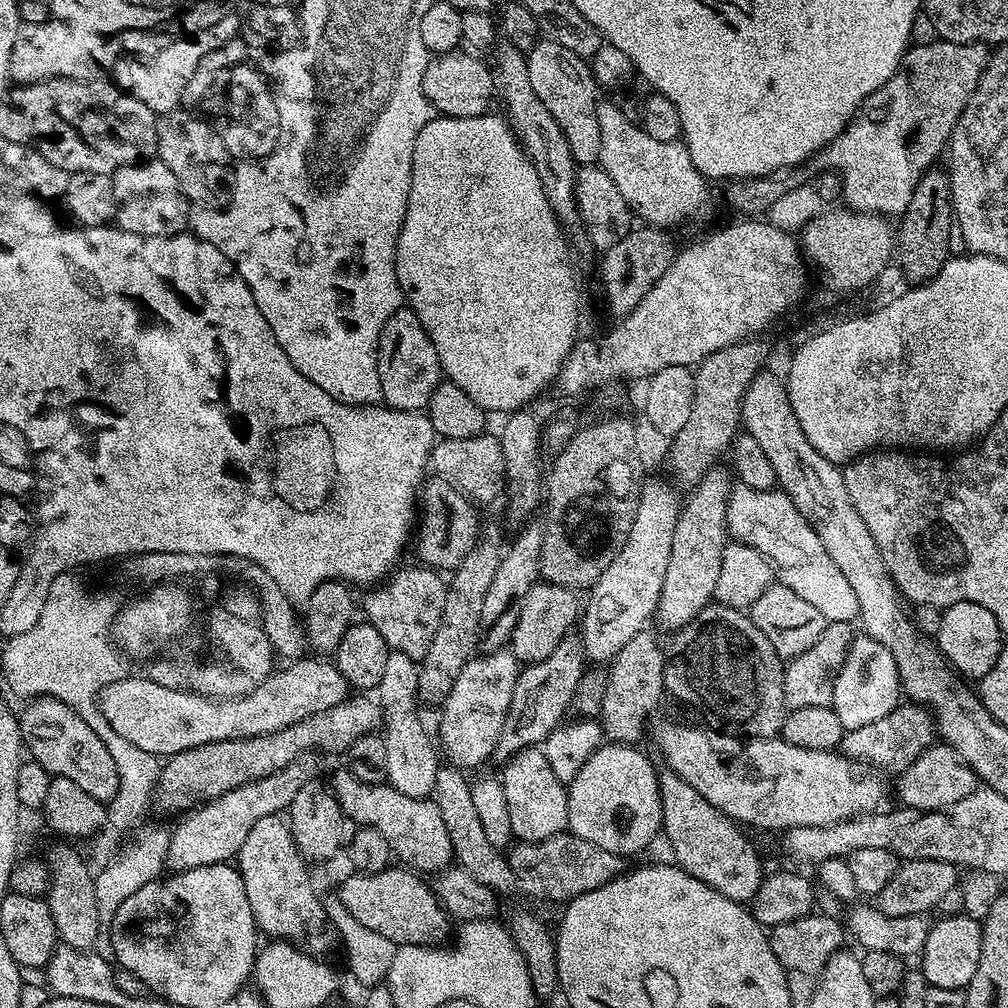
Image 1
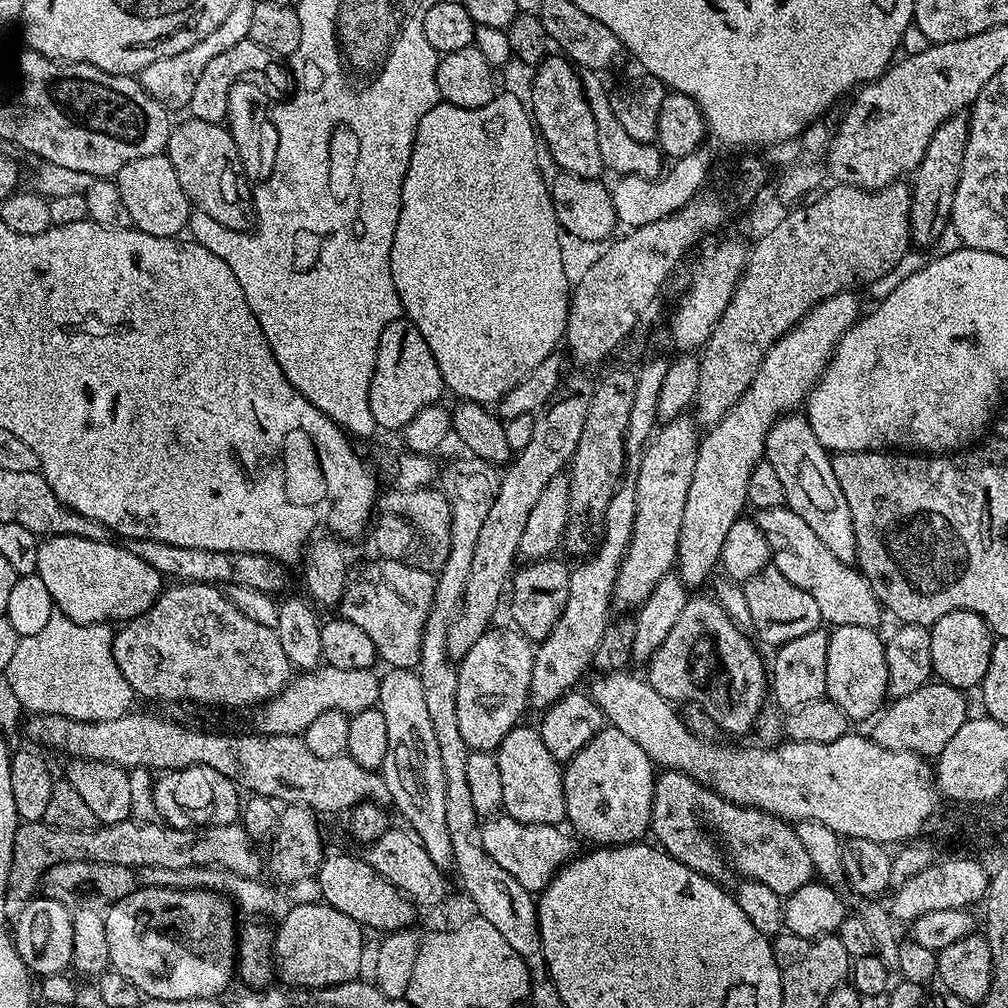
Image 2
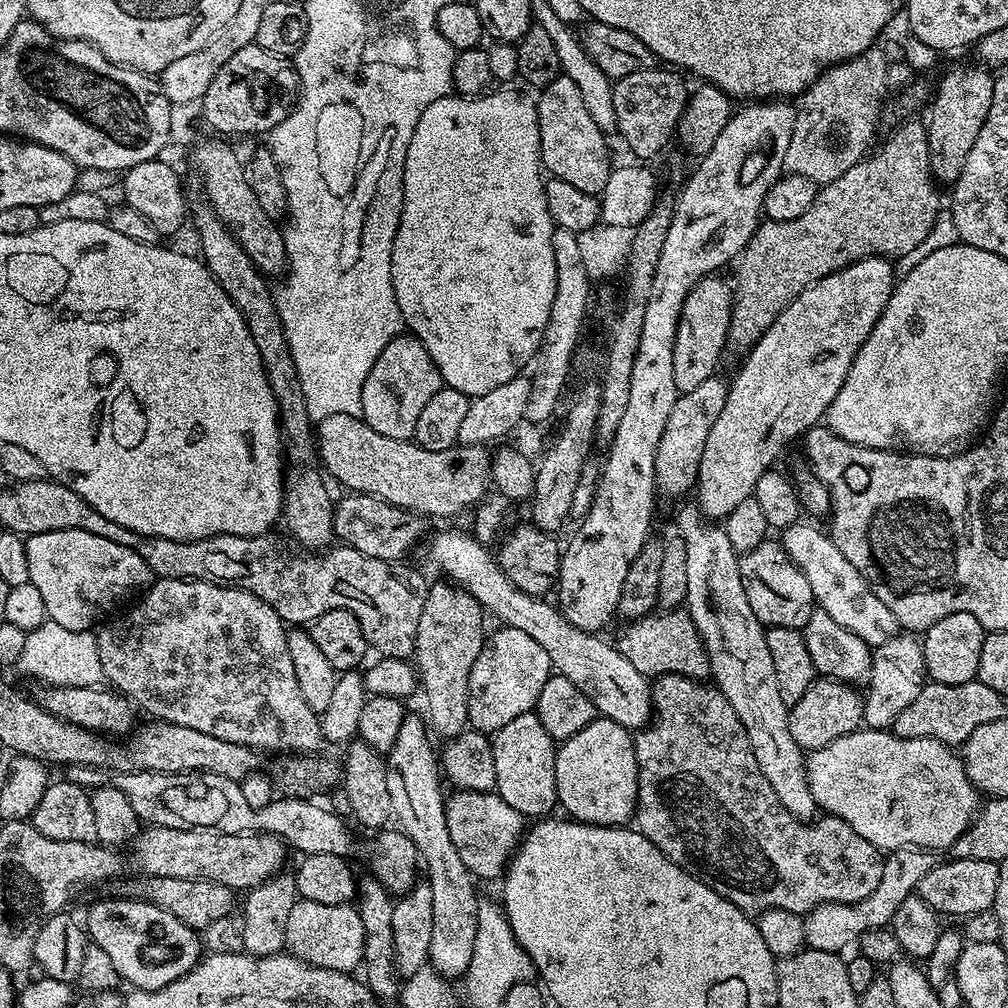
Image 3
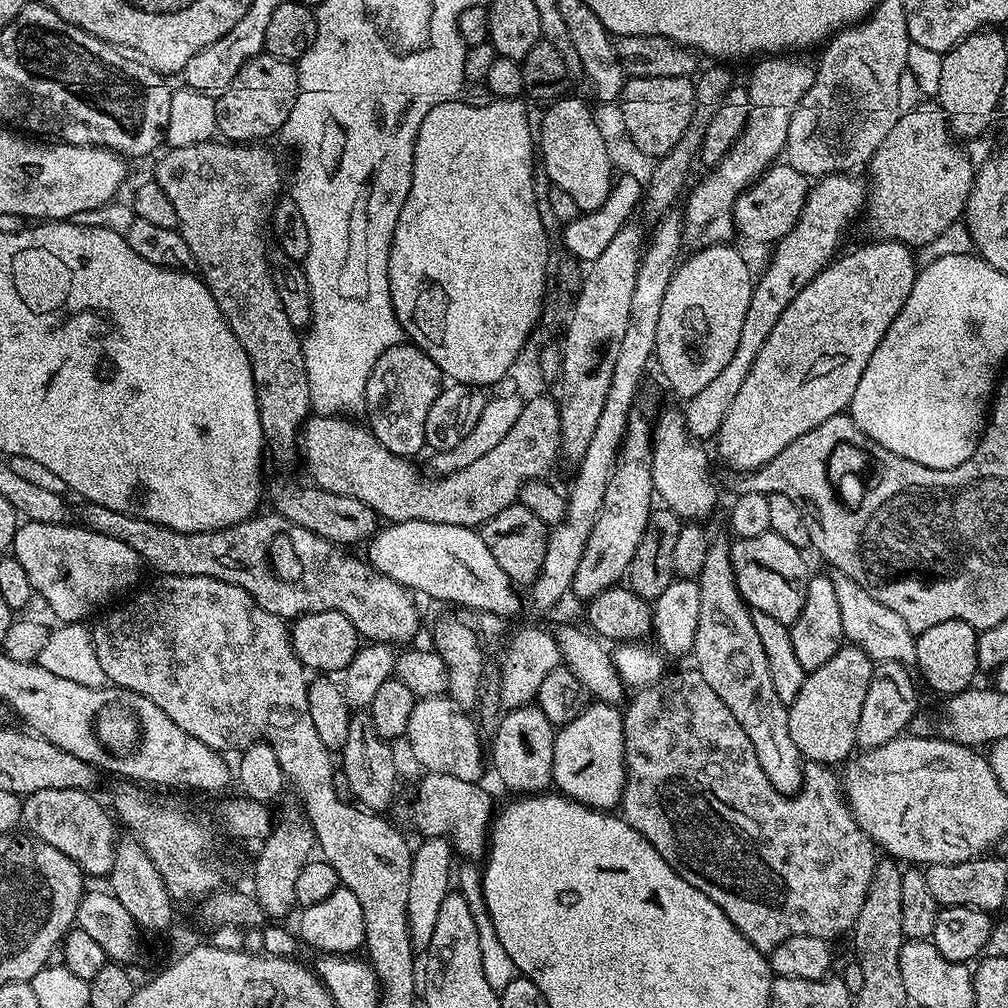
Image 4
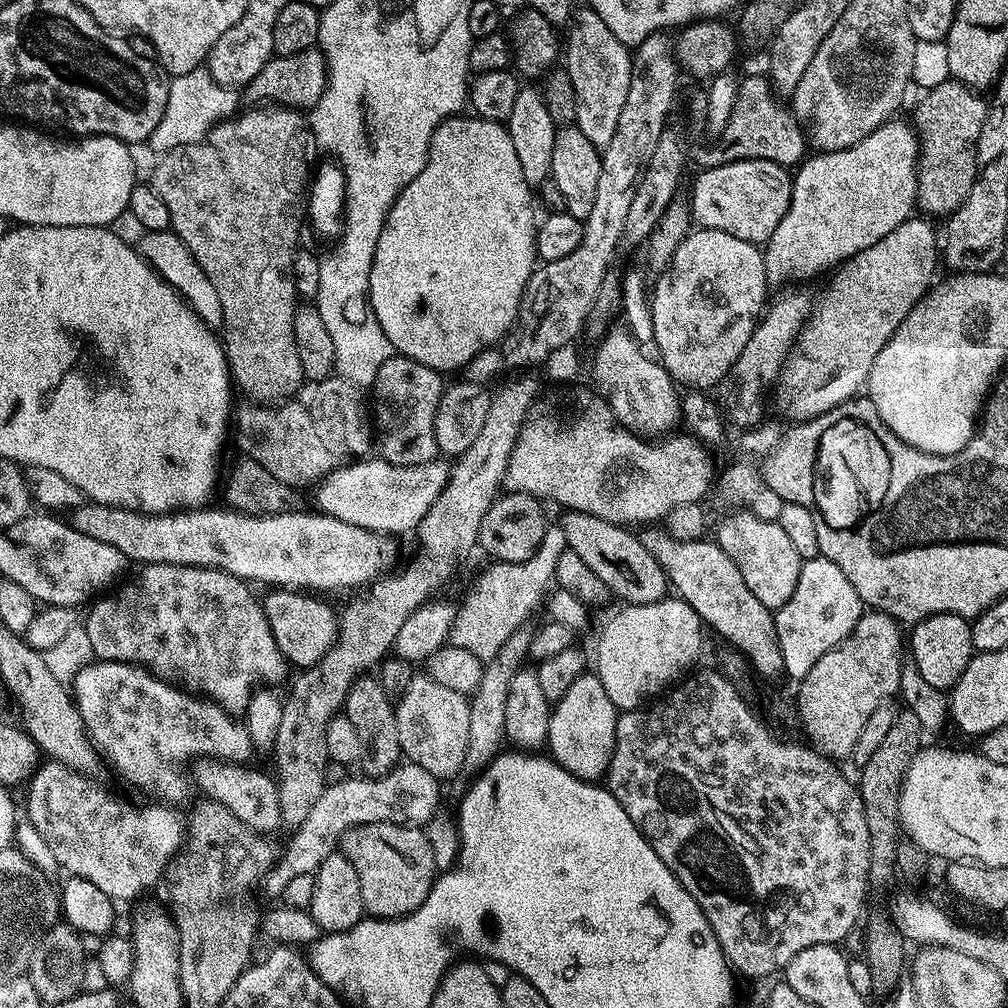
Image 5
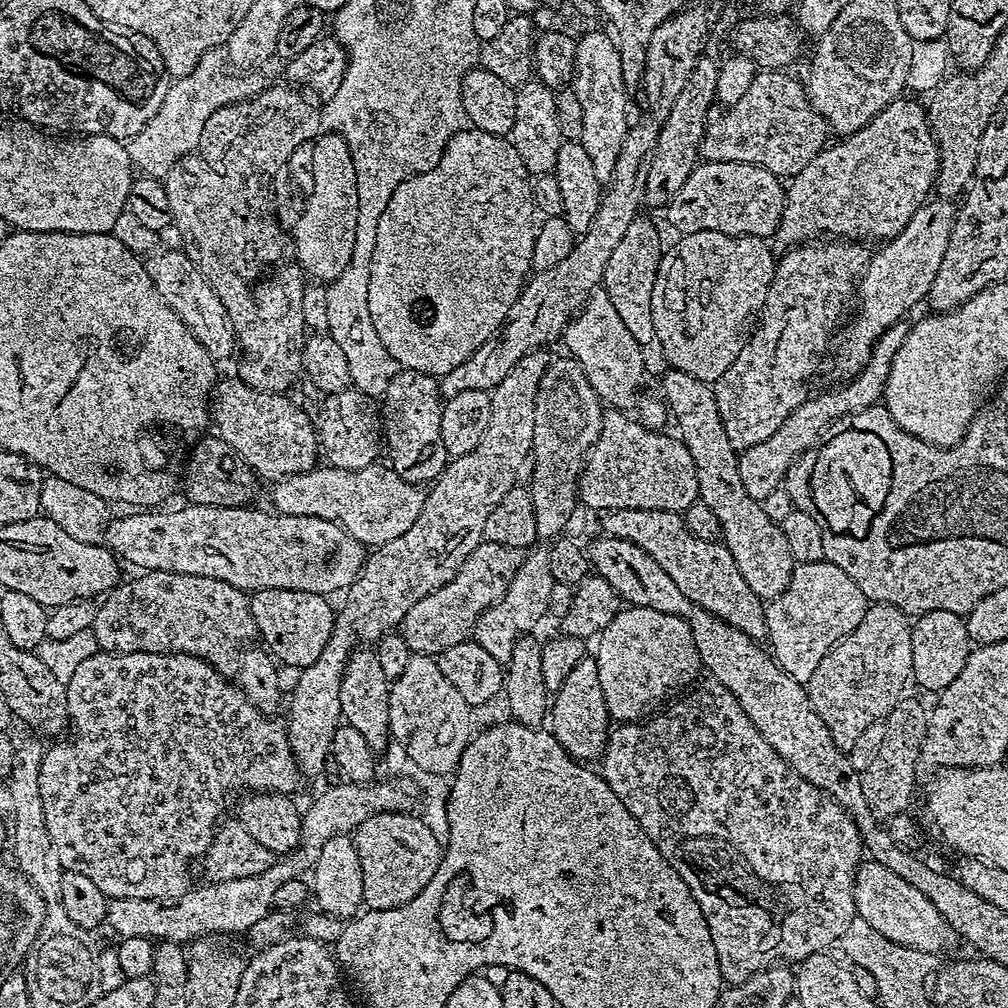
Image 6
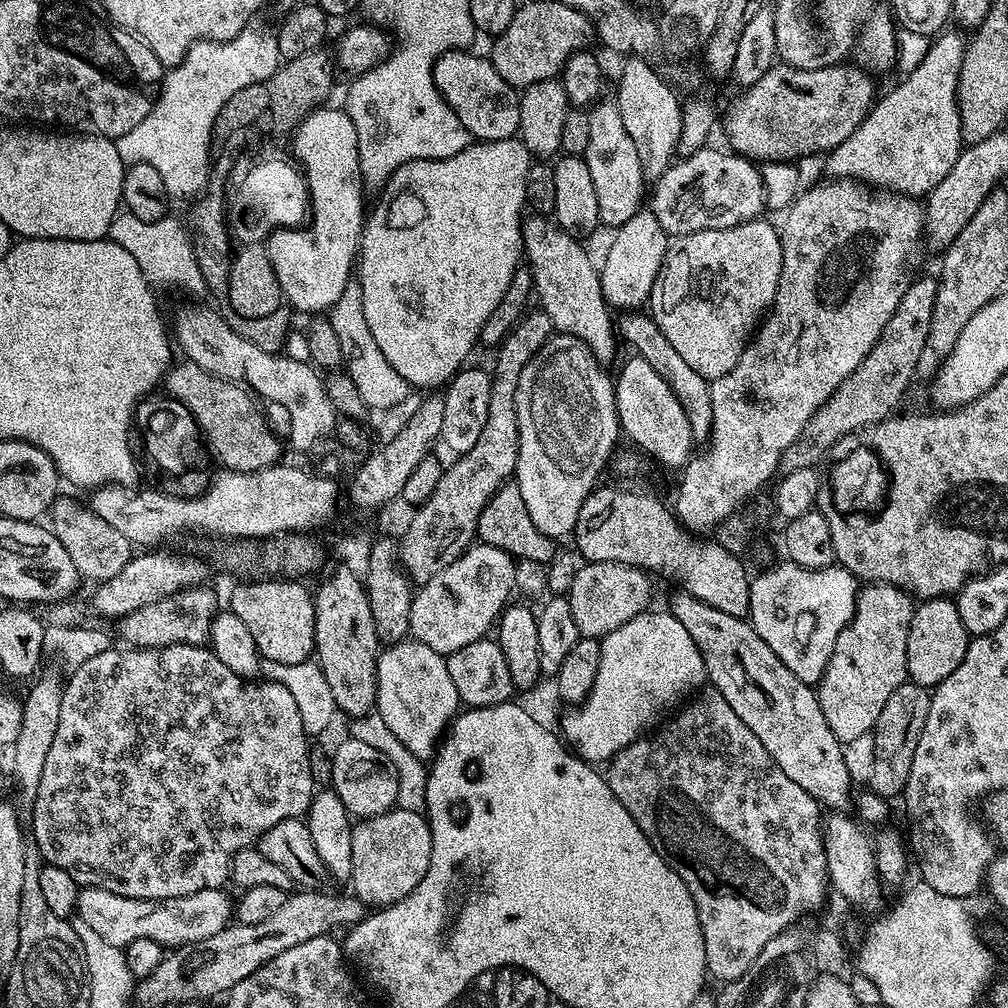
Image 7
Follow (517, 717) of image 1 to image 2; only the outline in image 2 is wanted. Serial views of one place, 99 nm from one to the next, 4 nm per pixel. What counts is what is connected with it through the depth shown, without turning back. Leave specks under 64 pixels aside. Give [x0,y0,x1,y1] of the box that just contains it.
[528,486,636,710]

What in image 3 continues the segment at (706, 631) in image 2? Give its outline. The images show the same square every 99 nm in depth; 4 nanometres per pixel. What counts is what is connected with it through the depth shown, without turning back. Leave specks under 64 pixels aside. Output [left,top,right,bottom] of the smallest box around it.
[616,609,709,679]

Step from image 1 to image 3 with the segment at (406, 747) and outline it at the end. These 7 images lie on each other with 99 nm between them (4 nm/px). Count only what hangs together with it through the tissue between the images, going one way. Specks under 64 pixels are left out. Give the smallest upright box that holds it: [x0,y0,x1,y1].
[386,714,482,978]

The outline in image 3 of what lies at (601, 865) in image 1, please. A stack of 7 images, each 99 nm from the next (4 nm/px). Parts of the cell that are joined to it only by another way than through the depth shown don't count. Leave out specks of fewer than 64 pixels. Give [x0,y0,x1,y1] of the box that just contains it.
[444,791,526,881]

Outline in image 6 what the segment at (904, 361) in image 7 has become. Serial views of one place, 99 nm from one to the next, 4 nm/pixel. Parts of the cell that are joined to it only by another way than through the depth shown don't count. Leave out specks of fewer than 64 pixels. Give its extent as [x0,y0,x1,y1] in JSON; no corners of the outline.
[739,322,909,502]

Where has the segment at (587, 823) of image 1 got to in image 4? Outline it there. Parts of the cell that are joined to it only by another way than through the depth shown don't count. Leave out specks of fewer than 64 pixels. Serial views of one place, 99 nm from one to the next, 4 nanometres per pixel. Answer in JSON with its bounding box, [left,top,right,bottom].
[552,702,628,810]

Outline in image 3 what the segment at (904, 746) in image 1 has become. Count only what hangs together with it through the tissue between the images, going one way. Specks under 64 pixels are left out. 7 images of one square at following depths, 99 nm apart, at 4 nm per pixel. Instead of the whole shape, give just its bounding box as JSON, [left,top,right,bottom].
[891,679,1005,746]

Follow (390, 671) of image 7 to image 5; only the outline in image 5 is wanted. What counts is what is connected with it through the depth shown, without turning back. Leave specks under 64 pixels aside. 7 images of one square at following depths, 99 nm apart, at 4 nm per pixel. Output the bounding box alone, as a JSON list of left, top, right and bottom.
[394,678,471,782]

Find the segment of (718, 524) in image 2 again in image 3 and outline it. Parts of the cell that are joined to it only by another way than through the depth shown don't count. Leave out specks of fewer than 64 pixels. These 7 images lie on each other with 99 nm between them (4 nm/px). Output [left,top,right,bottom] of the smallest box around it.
[694,256,894,522]

